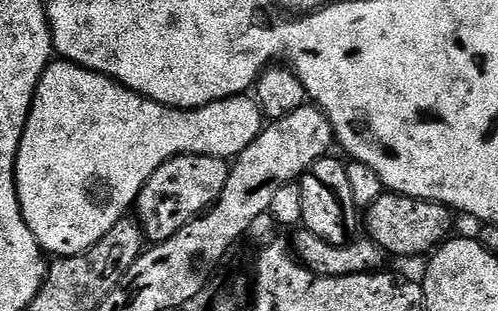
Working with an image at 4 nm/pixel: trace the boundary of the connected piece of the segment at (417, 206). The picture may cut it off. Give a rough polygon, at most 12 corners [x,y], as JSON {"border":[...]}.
{"border":[[382,192],[363,226],[386,255],[409,258],[450,237],[454,211]]}

